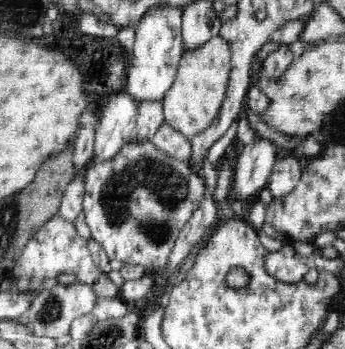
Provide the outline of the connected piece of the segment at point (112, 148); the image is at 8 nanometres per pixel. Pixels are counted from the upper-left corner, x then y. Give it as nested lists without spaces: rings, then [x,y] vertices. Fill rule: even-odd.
[[[126,91],[113,94],[101,107],[100,125],[95,129],[93,158],[101,162],[113,159],[132,141],[136,129],[137,104]]]

